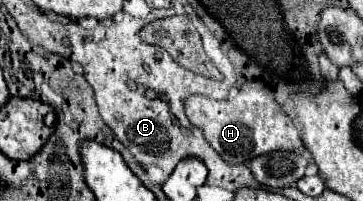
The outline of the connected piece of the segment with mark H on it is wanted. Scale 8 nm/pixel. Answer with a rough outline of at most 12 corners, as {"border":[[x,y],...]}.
{"border":[[272,89],[190,95],[190,123],[230,165],[304,151]]}

